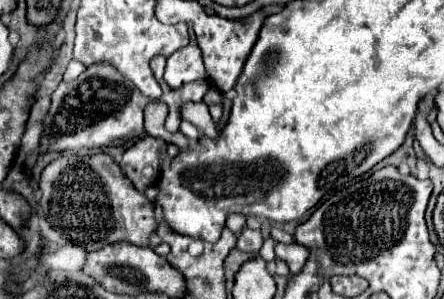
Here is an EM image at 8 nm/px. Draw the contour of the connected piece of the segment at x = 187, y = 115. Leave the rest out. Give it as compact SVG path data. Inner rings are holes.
M186 102L180 106L180 116L182 120L188 120L192 122L204 136L210 136L210 138L218 138L218 130L216 130L216 124L212 122L210 118L210 112L208 112L208 106L204 102Z

